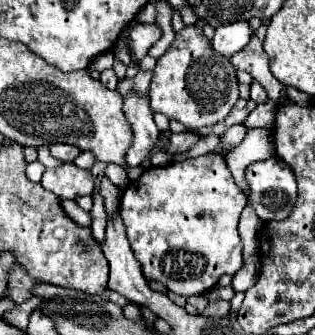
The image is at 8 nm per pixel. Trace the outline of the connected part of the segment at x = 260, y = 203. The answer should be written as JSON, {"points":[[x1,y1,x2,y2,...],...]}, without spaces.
{"points":[[275,156,255,162,245,168,245,182,249,204,263,222,289,216,297,198,297,182,285,162]]}

